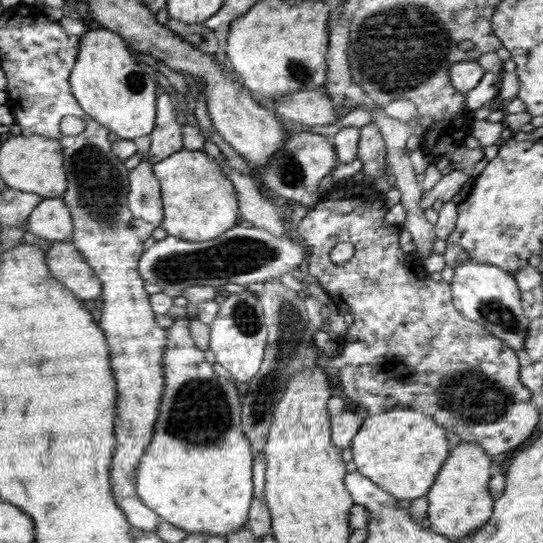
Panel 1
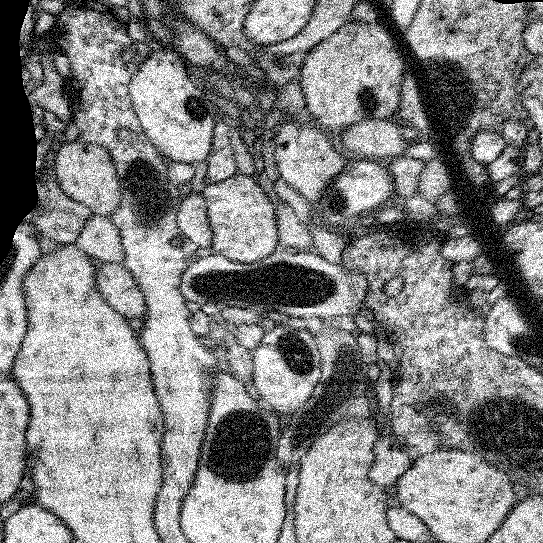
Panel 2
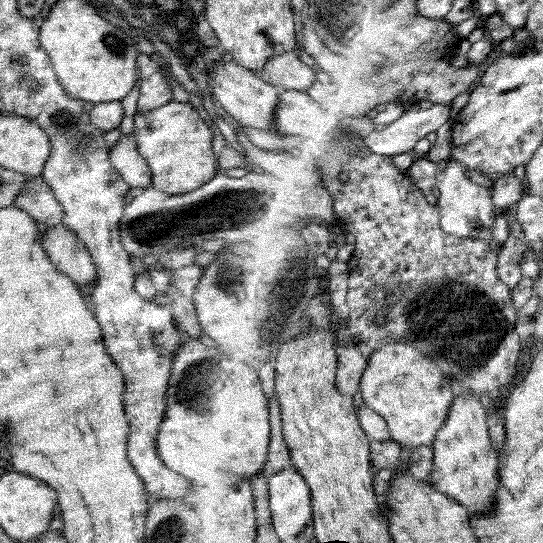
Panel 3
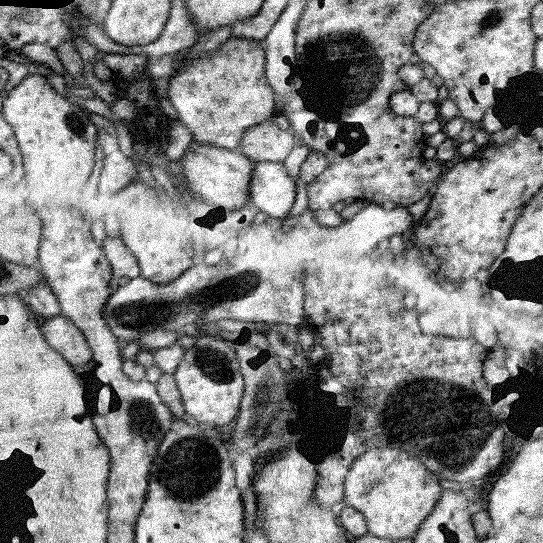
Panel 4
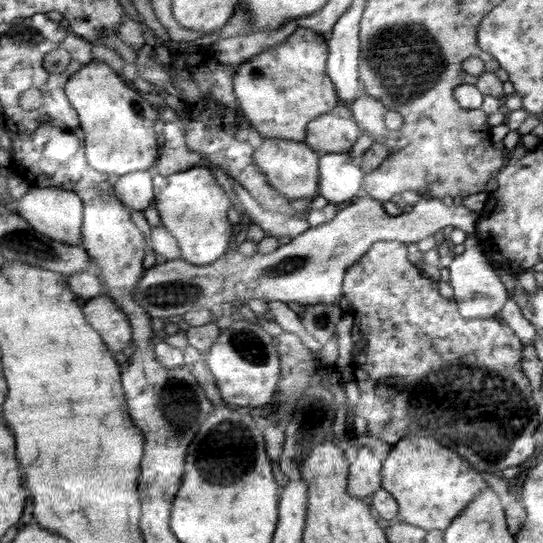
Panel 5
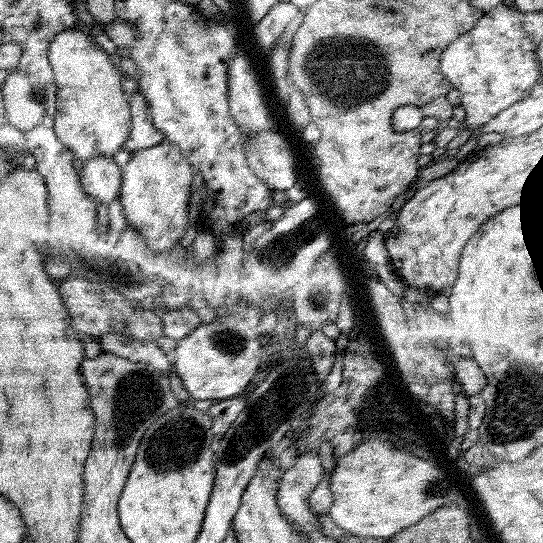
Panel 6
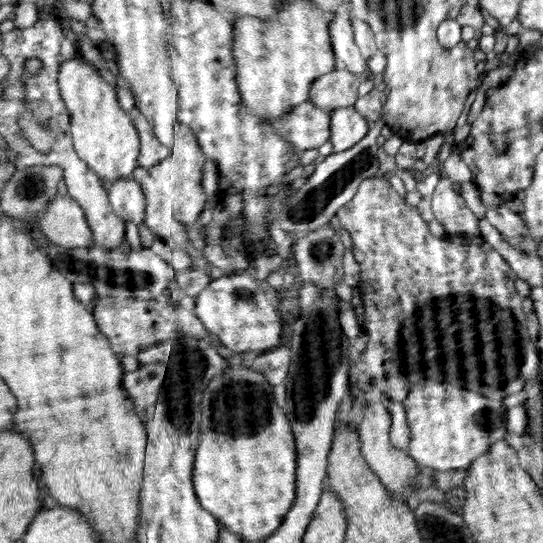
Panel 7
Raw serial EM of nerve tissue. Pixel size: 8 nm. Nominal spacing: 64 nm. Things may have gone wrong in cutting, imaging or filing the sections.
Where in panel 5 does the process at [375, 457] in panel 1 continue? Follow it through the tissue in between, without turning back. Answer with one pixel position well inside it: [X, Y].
[433, 484]

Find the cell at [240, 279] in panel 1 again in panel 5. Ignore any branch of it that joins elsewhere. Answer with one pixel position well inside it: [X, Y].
[310, 270]

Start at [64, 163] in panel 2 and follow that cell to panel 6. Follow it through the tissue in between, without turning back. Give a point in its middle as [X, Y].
[22, 195]

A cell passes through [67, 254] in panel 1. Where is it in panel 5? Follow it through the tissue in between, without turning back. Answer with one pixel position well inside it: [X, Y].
[103, 312]

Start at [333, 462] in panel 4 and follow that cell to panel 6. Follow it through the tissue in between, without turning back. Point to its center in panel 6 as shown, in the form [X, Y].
[302, 480]

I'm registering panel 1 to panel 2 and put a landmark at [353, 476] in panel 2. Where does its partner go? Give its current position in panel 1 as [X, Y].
[315, 446]

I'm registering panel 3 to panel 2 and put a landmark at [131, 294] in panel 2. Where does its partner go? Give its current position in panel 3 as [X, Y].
[76, 254]

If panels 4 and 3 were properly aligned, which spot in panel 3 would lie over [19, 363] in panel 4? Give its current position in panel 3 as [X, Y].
[22, 283]

